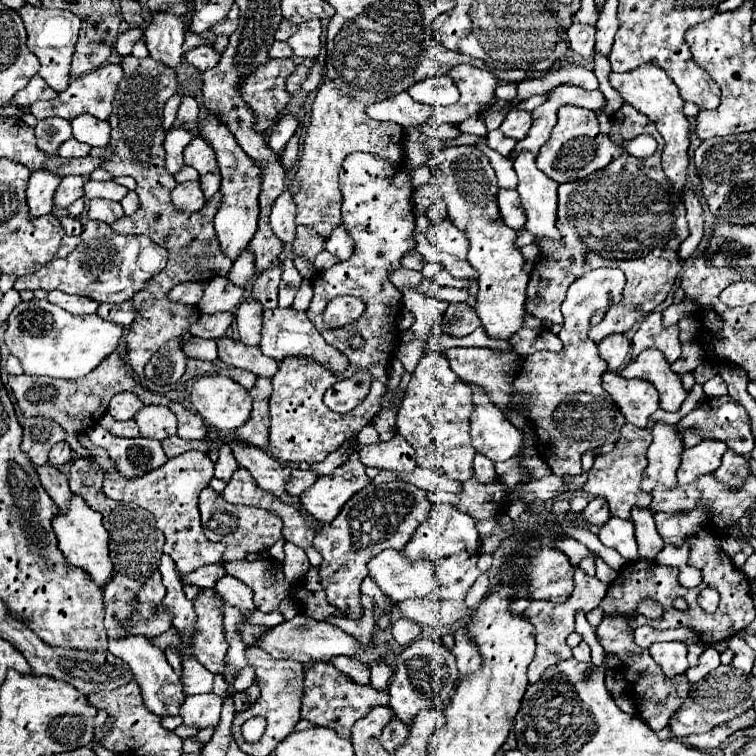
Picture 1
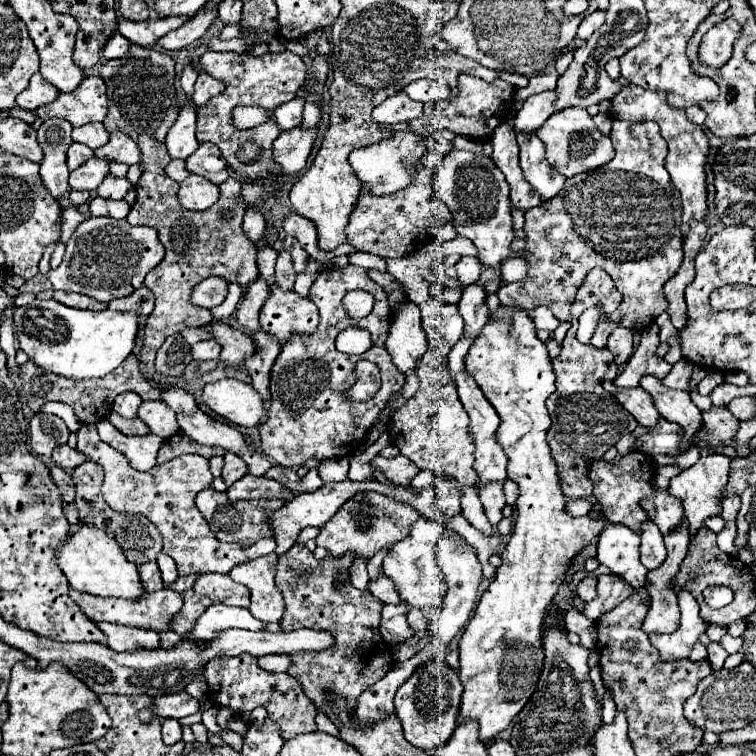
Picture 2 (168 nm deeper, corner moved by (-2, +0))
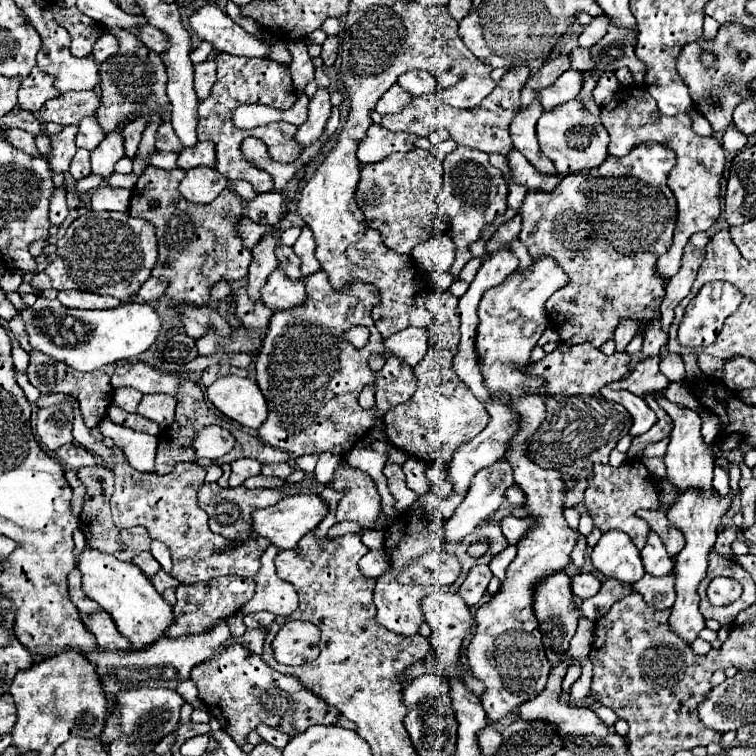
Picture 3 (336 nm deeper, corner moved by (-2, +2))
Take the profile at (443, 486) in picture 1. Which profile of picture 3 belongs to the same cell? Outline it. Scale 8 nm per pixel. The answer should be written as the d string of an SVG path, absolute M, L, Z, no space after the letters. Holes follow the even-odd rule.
M509 545L509 551L501 552L498 557L494 557L490 561L490 571L500 579L500 583L504 583L504 577L506 577L506 571L508 571L508 565L510 561L513 561L517 554L517 548Z

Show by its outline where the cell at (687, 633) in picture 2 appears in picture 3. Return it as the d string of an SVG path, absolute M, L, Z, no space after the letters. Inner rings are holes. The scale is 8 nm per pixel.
M732 463L730 465L730 495L728 497L700 497L700 493L696 489L688 489L684 495L680 495L680 499L668 509L668 523L676 529L682 531L686 545L684 549L676 555L674 559L674 575L676 575L676 603L672 607L672 615L670 615L670 629L674 633L678 633L684 641L692 643L698 633L704 629L704 617L698 611L698 585L700 581L706 577L706 567L708 567L708 555L710 549L714 547L716 541L716 533L718 533L718 525L722 523L724 513L730 507L730 501L734 497L734 493L738 493L738 481L740 481L740 465Z

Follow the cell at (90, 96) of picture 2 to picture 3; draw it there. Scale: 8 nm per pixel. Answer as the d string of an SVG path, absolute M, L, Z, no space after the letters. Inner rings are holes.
M68 91L62 93L40 109L42 121L54 121L62 125L78 125L82 117L94 115L100 107L100 97L94 91Z

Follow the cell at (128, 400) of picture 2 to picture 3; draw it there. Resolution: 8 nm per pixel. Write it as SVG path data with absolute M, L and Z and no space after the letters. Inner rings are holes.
M120 387L120 389L114 389L114 401L128 413L136 413L136 407L138 403L142 401L142 393L138 389L132 389L132 387Z

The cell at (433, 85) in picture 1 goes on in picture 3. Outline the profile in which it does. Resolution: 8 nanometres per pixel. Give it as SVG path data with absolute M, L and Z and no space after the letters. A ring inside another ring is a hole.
M410 71L402 73L398 77L398 83L410 93L410 95L426 95L432 93L436 87L434 77L428 71Z

